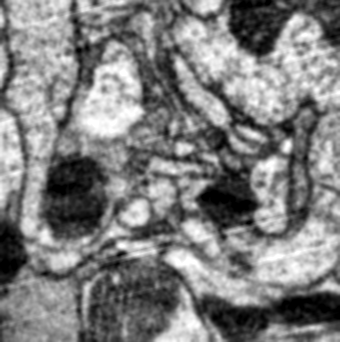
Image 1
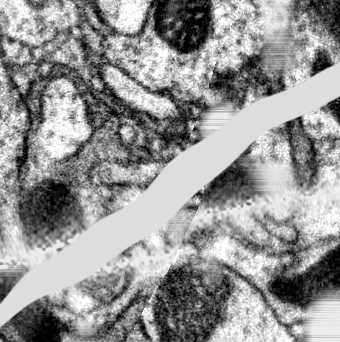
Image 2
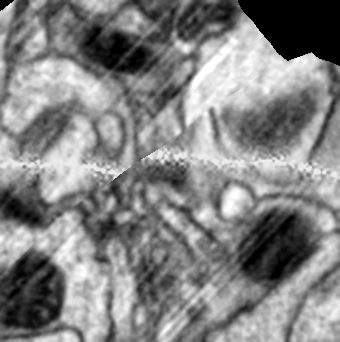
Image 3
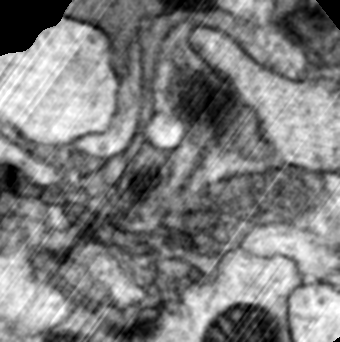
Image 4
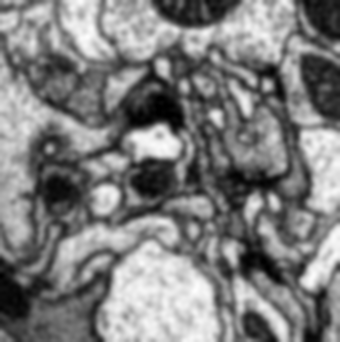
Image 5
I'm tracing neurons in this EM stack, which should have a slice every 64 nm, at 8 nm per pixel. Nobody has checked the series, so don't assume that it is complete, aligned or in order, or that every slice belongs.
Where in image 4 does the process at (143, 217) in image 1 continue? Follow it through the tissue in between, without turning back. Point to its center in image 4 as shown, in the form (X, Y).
(164, 131)

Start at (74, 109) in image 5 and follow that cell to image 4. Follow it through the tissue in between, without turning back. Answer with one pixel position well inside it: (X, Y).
(238, 191)

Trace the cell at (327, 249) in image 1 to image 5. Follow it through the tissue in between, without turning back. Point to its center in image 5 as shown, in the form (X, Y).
(339, 165)

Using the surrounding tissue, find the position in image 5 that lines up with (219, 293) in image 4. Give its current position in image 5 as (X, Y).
(174, 41)

